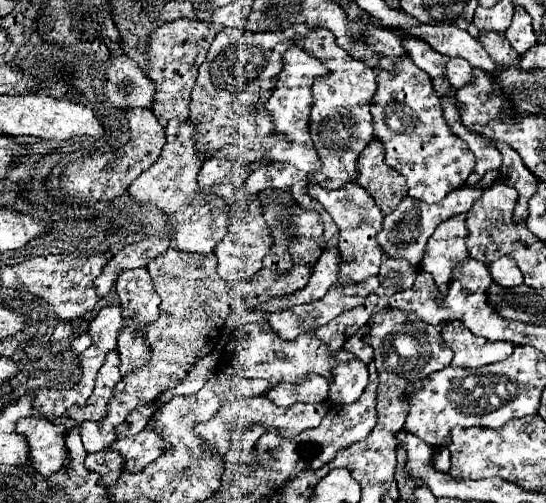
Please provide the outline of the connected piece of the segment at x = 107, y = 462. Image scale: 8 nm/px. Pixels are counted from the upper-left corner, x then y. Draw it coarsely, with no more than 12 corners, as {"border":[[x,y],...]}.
{"border":[[111,446],[88,454],[85,466],[99,472],[101,484],[113,486],[125,458]]}

